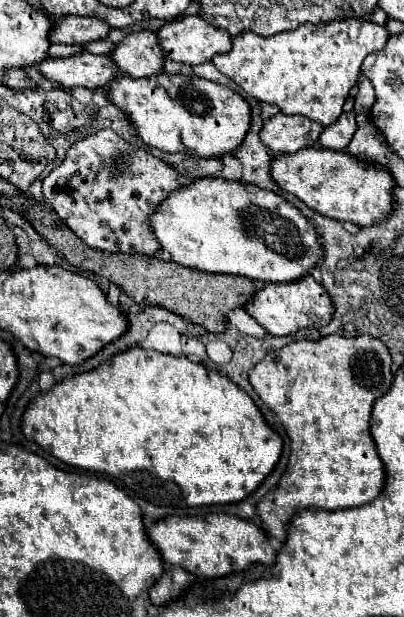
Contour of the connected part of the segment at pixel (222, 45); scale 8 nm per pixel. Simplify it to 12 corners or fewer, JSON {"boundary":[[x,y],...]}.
{"boundary":[[201,17],[159,27],[163,53],[199,65],[231,51],[231,37]]}

